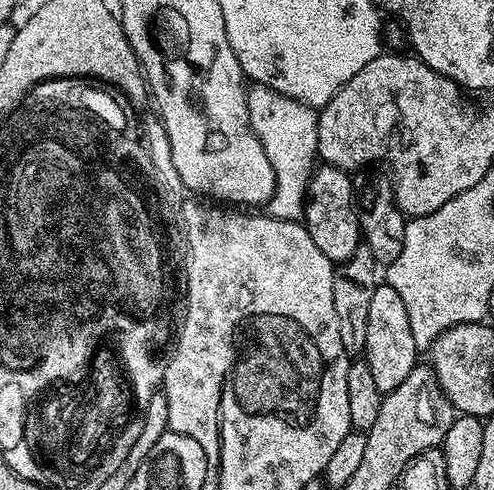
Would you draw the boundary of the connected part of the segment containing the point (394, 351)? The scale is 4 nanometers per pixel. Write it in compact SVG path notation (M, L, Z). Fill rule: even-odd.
M381 284L371 299L371 307L367 314L367 343L363 360L371 367L371 376L375 378L381 394L395 391L407 375L419 364L419 350L411 335L411 322L407 319L407 306L399 299L399 291L395 287Z

